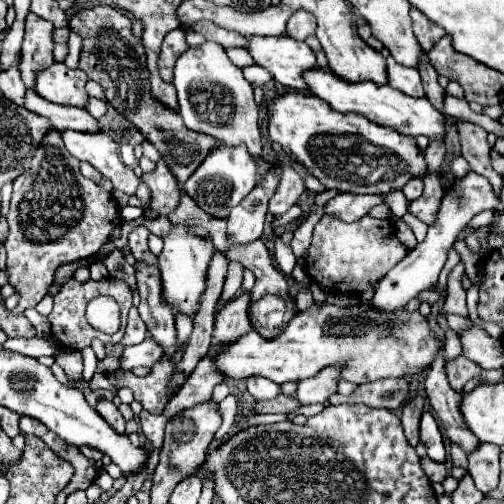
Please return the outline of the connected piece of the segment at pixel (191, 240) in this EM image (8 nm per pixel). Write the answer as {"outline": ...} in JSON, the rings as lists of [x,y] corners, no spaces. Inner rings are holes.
{"outline":[[[173,225],[163,239],[163,251],[157,255],[157,267],[161,271],[161,301],[173,307],[177,313],[195,319],[199,311],[199,301],[205,291],[205,277],[211,255],[215,255],[215,247],[209,239],[199,237],[189,231],[189,225]]]}

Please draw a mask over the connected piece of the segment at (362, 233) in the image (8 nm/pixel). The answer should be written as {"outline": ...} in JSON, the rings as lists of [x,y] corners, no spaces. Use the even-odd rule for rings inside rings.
{"outline":[[[324,214],[314,227],[311,245],[305,255],[305,267],[311,281],[327,287],[331,293],[357,295],[375,289],[375,283],[407,255],[405,247],[393,233],[389,219],[373,219],[365,215],[355,223],[343,223]]]}

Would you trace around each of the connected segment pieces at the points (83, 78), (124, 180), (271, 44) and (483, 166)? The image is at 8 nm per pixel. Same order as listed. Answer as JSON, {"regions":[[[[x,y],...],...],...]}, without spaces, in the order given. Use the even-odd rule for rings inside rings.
{"regions":[[[[53,63],[49,69],[37,75],[35,91],[51,103],[83,109],[89,99],[89,93],[85,89],[87,81],[89,77],[81,69],[69,69],[65,63]]],[[[63,131],[63,141],[71,155],[79,161],[91,163],[103,177],[113,181],[115,189],[125,195],[135,195],[141,179],[123,165],[119,157],[119,145],[109,133],[77,133],[77,131]]],[[[247,37],[249,53],[257,65],[265,67],[277,83],[295,89],[307,91],[303,73],[307,69],[319,69],[315,53],[307,43],[299,43],[291,37]]],[[[455,119],[459,141],[461,141],[461,153],[469,161],[471,169],[483,177],[487,177],[493,185],[493,189],[501,191],[501,175],[493,171],[489,161],[489,143],[487,143],[487,131],[483,127],[477,127],[469,121]]]]}

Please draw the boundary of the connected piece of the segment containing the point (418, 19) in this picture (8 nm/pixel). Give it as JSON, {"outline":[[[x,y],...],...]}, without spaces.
{"outline":[[[411,7],[411,19],[413,19],[413,33],[421,45],[421,49],[425,53],[429,53],[433,49],[433,45],[445,35],[443,27],[431,23],[421,11],[417,11],[415,7]]]}

